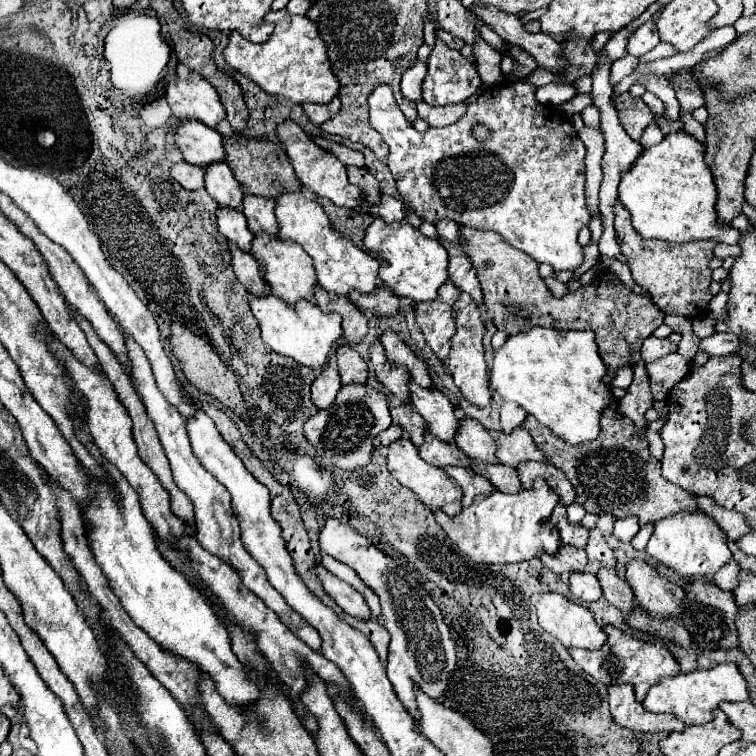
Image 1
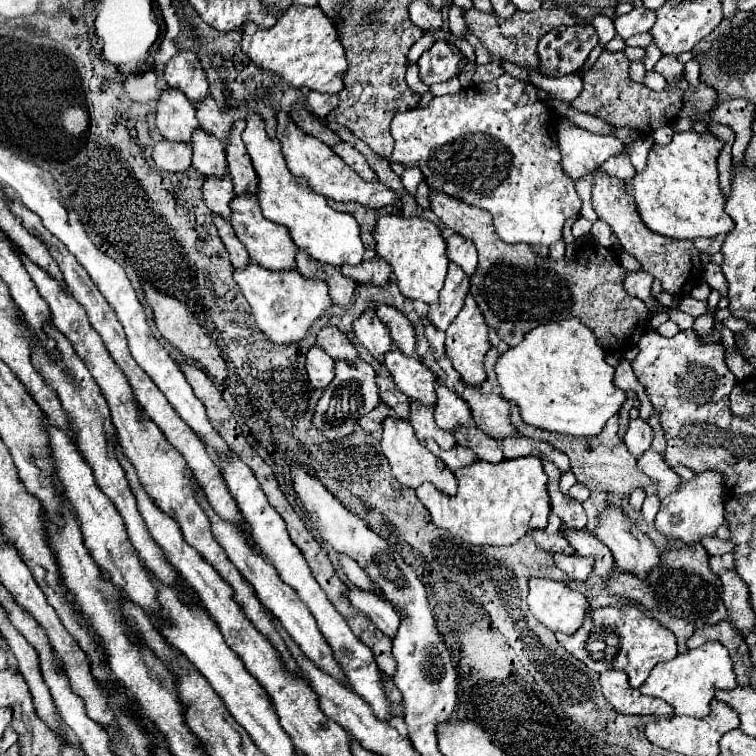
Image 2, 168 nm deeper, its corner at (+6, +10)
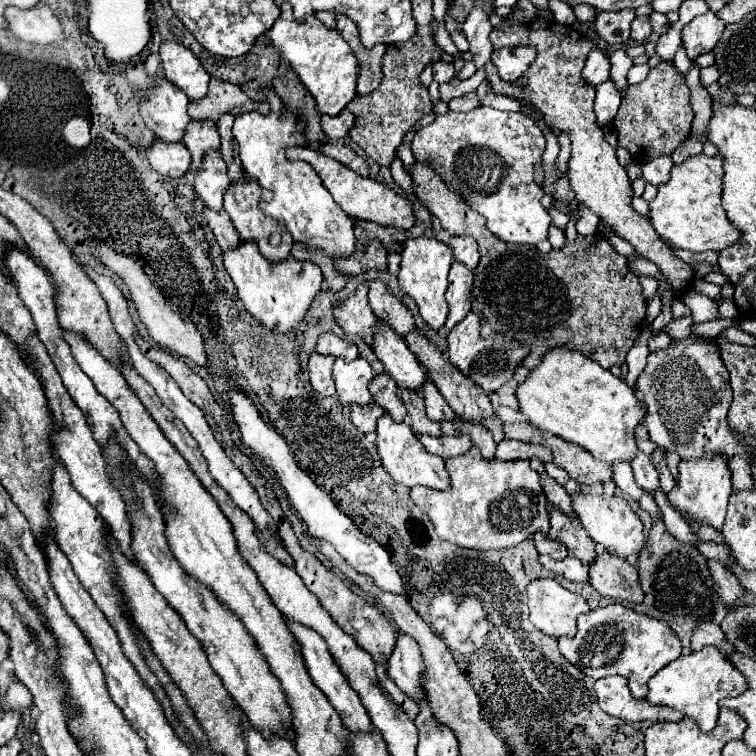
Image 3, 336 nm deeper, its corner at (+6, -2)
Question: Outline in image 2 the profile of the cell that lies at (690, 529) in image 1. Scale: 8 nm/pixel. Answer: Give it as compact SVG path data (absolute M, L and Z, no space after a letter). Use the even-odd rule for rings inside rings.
M702 472L696 474L694 480L682 482L682 486L674 494L662 500L660 512L654 518L656 530L674 542L684 542L686 546L694 546L706 536L716 536L716 530L724 524L722 490L724 478L718 476L718 472Z

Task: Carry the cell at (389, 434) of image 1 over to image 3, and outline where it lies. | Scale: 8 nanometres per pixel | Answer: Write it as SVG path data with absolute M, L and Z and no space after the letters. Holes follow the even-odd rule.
M376 402L360 406L360 404L350 404L350 418L354 422L354 426L362 432L374 432L376 430L376 420L384 414L384 408L380 408Z

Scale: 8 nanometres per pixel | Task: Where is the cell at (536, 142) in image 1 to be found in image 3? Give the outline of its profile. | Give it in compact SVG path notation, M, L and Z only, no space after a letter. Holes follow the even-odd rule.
M480 106L472 112L438 114L432 124L416 132L412 140L412 152L418 162L430 162L436 168L436 174L442 176L444 182L450 186L450 190L456 190L466 200L466 204L470 204L470 208L486 218L488 230L500 240L514 244L538 244L548 238L548 228L552 224L552 218L540 204L544 190L534 182L534 168L544 152L544 144L546 138L536 126L534 118L526 114Z

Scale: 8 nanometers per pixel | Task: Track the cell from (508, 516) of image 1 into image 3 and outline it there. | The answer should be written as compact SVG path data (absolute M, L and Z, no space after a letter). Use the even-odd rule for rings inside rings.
M476 446L466 454L448 458L446 470L450 474L450 490L430 490L414 486L410 490L412 502L432 520L436 534L462 548L494 550L516 546L534 532L548 534L550 514L546 496L540 486L540 476L530 468L528 460L486 460Z

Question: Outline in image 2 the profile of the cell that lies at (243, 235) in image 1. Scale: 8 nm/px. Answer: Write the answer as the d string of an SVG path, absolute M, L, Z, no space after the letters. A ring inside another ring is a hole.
M224 176L224 178L206 178L204 186L202 186L202 192L204 192L204 202L206 206L222 216L224 220L230 220L230 202L234 200L234 190L232 190L232 180L230 176Z

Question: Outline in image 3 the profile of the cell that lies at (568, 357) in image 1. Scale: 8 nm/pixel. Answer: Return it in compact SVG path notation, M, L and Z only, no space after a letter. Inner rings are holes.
M568 348L550 350L542 358L542 362L532 370L526 382L518 386L516 396L520 402L520 412L528 418L532 426L536 426L542 432L552 432L572 444L582 446L598 460L630 462L634 460L634 454L638 454L634 428L642 424L644 420L644 404L636 398L634 390L622 378L614 376L610 370L602 368L598 362L582 356L576 350L568 350Z

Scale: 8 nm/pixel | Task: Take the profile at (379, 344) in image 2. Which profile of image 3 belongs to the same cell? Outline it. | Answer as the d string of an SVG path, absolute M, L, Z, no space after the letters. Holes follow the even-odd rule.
M368 282L360 284L346 300L342 300L334 308L334 318L348 336L356 334L364 338L368 344L372 344L368 330L372 330L378 320L368 304Z

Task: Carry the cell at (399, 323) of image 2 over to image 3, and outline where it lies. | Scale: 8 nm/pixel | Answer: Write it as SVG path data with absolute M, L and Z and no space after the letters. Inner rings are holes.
M382 280L370 282L368 300L370 300L372 312L376 314L376 318L382 320L384 324L388 324L390 328L394 328L400 336L404 336L406 332L412 332L416 328L412 312L402 304L402 300L398 300L392 294L392 290Z

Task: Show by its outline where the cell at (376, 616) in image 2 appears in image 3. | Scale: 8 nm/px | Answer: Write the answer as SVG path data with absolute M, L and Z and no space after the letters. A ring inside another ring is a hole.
M398 636L396 648L388 662L388 674L396 682L396 686L406 692L414 702L426 698L426 690L422 686L426 666L420 658L420 650L414 644L412 636Z

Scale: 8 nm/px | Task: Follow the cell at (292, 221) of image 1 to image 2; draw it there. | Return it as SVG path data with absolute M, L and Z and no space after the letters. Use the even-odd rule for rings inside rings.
M248 114L246 118L246 130L242 134L242 140L248 148L248 154L252 158L254 170L260 180L260 192L258 200L262 206L264 218L268 218L274 224L282 224L288 228L294 244L304 250L310 258L340 268L342 264L356 266L364 260L364 246L360 240L358 224L356 220L346 212L336 212L328 206L326 196L316 194L310 190L304 178L296 178L290 174L280 142L276 138L268 138L264 130L264 120L258 114Z

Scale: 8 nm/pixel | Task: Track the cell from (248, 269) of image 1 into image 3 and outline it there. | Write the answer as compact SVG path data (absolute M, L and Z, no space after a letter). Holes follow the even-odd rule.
M205 207L204 212L208 212L208 226L210 226L210 230L214 232L214 236L216 236L216 240L218 240L218 244L220 244L220 248L222 250L226 250L226 248L230 248L230 246L236 246L238 244L238 234L234 232L234 224L232 224L232 220L230 220L230 216L222 210L222 212L209 212L210 210Z

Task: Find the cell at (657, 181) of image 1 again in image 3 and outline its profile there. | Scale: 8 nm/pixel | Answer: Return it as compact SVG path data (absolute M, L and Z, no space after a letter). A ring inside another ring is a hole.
M698 154L698 156L690 156L684 164L674 166L672 168L672 176L666 184L662 184L658 188L658 196L650 202L650 220L654 230L668 240L672 246L682 248L682 250L690 250L690 252L706 252L706 250L714 250L714 252L722 252L724 248L732 246L738 242L738 238L742 236L738 232L738 228L734 228L734 224L728 220L724 208L722 208L722 156L712 156L708 158L706 154Z

